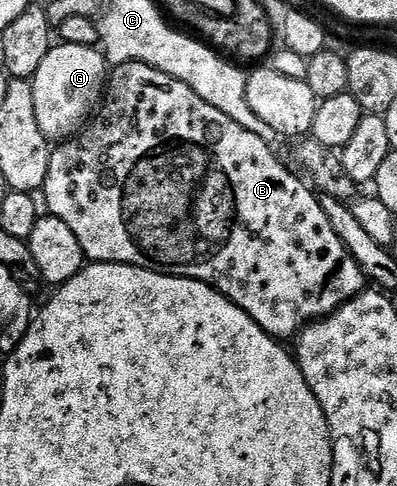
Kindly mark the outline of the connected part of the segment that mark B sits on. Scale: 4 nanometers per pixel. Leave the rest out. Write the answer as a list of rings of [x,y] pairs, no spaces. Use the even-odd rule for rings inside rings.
[[[142,61],[118,64],[111,69],[102,103],[91,117],[90,123],[71,140],[63,141],[55,149],[42,195],[48,203],[47,211],[70,226],[89,261],[98,264],[132,264],[136,268],[151,268],[170,276],[200,280],[203,284],[213,285],[240,308],[249,312],[270,335],[277,338],[292,335],[295,337],[309,322],[333,315],[341,304],[361,291],[362,269],[352,259],[342,238],[334,230],[329,209],[320,205],[321,197],[291,167],[288,169],[276,157],[275,150],[260,136],[259,131],[244,128],[233,117],[218,110],[211,101],[196,93],[186,81],[163,73]]]

